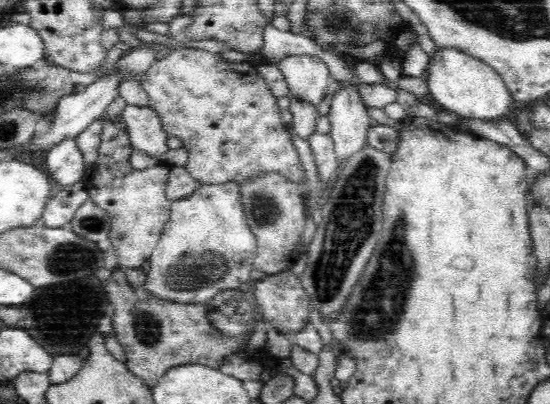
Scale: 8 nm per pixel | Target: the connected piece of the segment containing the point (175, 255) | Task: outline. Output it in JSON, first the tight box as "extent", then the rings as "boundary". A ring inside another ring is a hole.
{"extent":[145,182,257,303],"boundary":[[[235,182],[200,186],[190,196],[176,200],[171,205],[171,215],[164,226],[160,241],[151,252],[150,270],[145,280],[145,288],[157,298],[170,299],[179,303],[206,303],[222,290],[239,289],[241,284],[252,282],[250,274],[254,270],[257,241],[246,223],[243,214],[240,188]]]}

